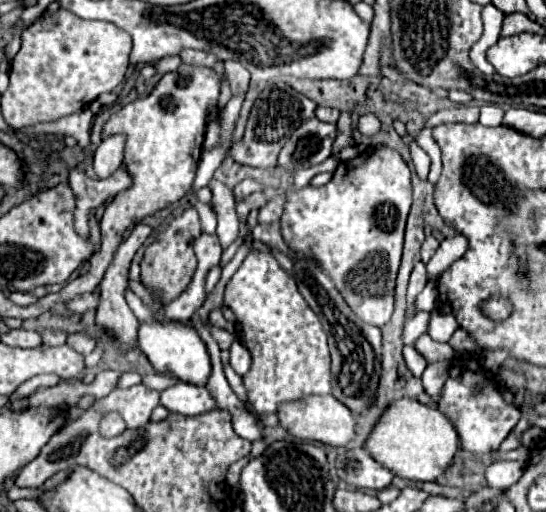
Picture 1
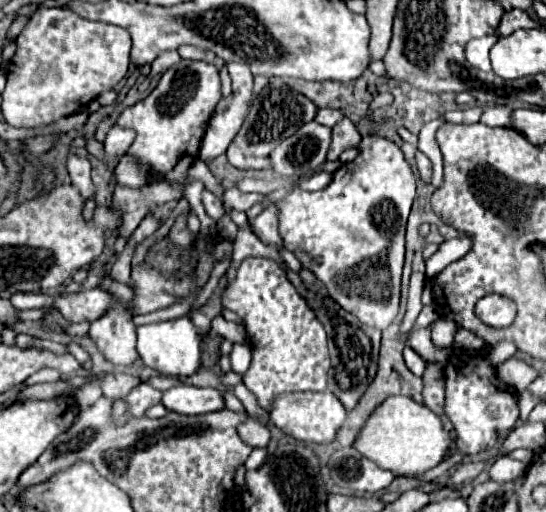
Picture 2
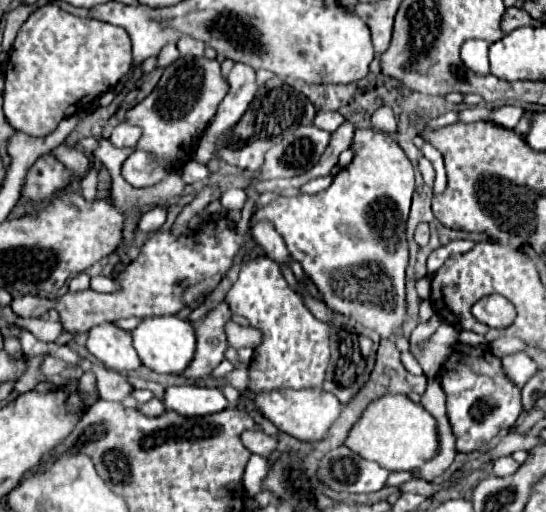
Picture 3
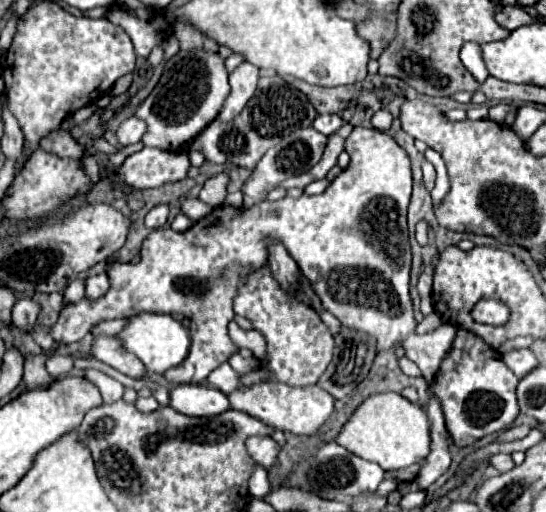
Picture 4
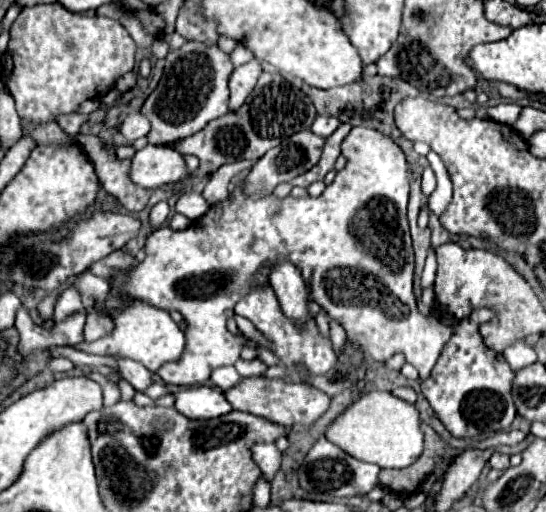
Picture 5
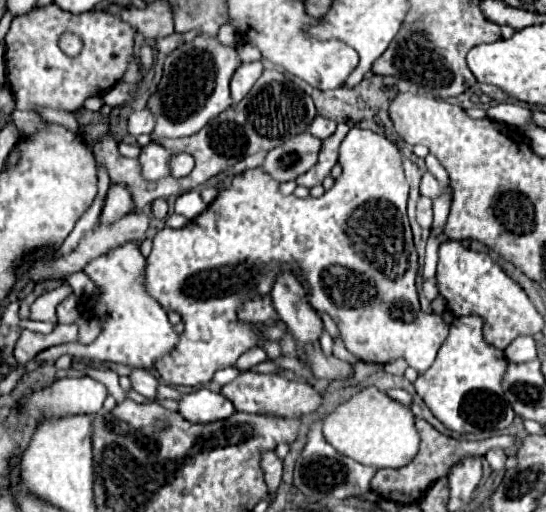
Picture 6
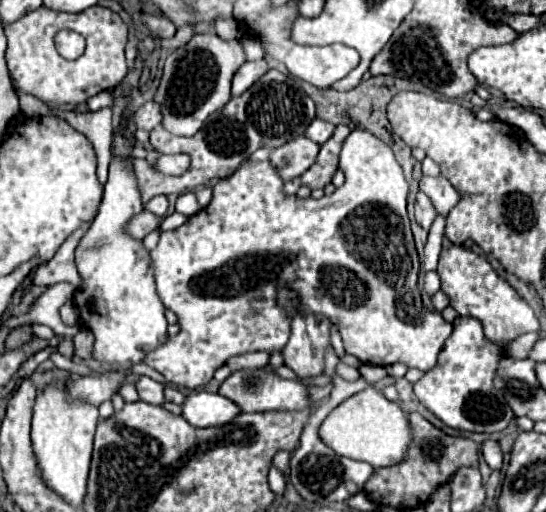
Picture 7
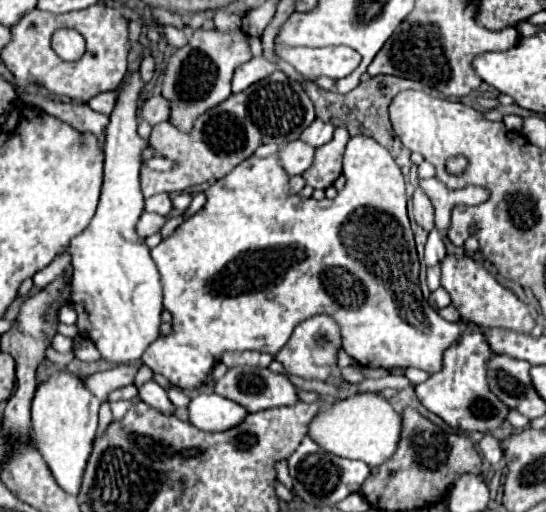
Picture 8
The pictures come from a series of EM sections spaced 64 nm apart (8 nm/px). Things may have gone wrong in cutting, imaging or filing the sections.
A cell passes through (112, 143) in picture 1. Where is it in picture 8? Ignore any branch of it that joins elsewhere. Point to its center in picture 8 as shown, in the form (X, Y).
(156, 110)

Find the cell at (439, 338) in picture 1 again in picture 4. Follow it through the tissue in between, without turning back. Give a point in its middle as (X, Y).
(356, 233)

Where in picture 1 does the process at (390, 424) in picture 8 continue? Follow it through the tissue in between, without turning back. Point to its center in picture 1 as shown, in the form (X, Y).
(412, 439)

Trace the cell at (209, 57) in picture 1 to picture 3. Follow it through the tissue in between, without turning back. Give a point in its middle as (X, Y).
(188, 47)

